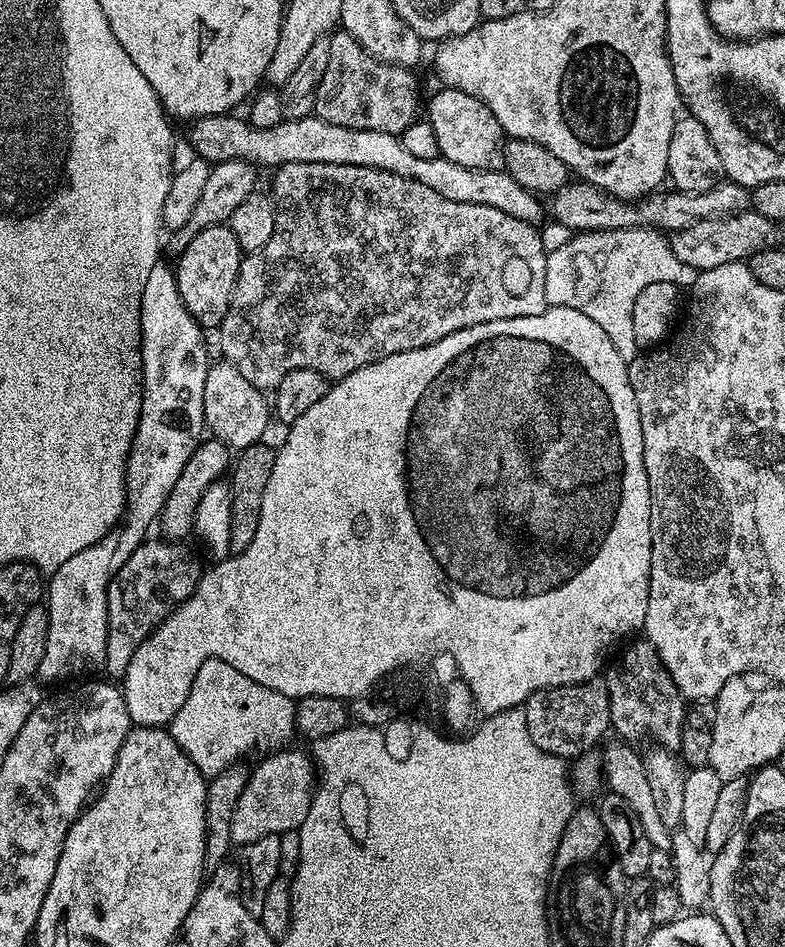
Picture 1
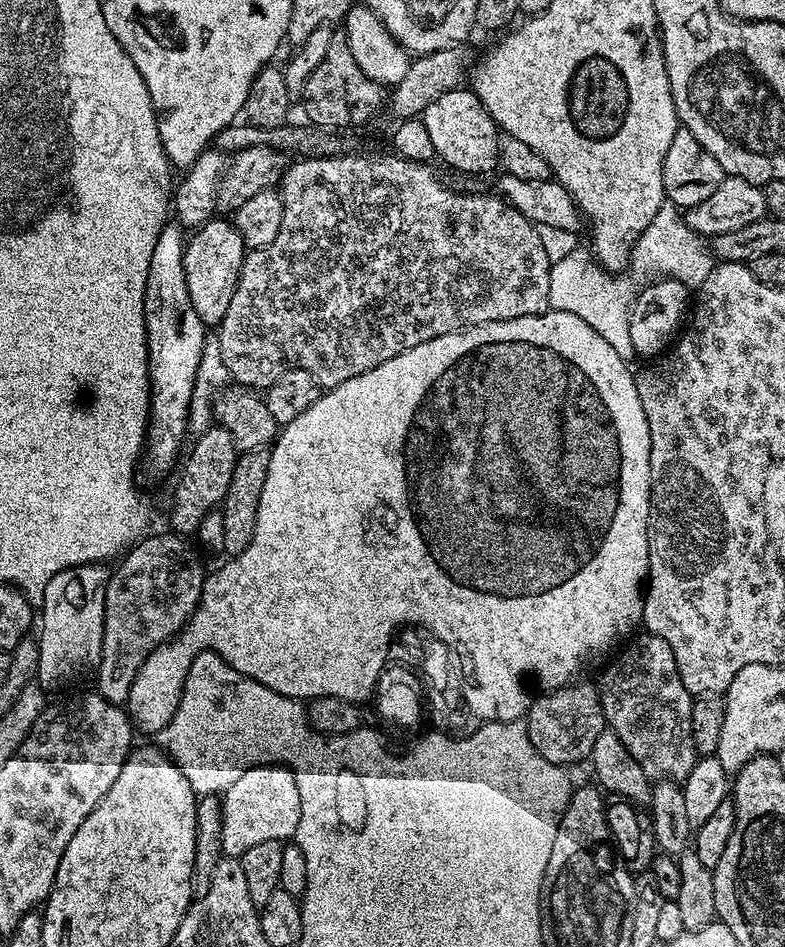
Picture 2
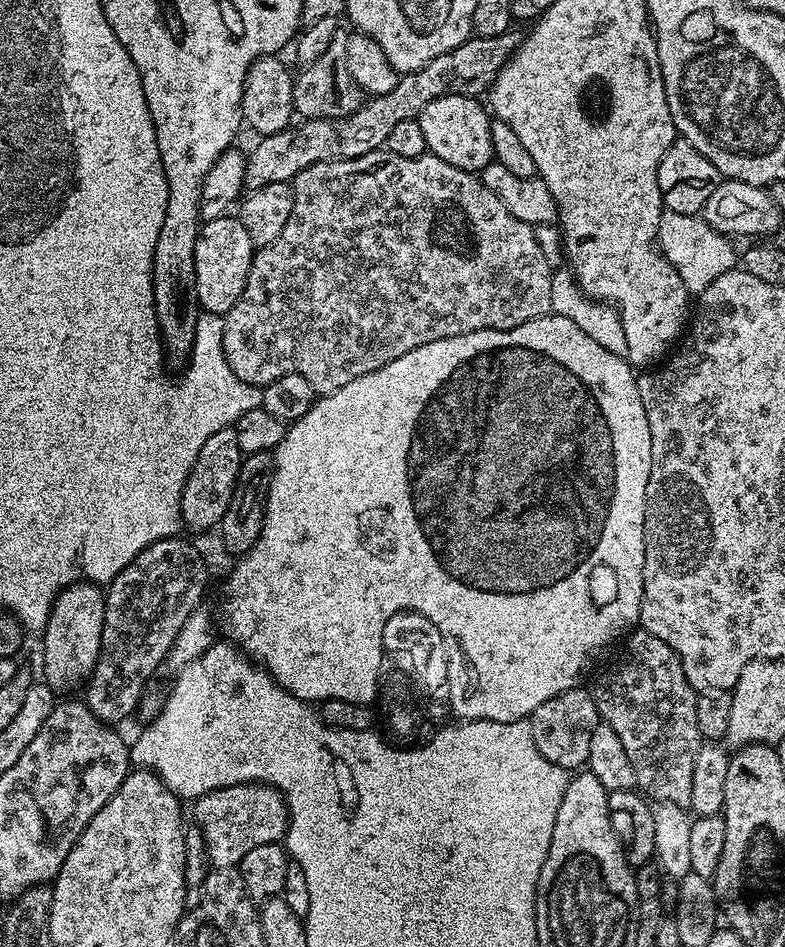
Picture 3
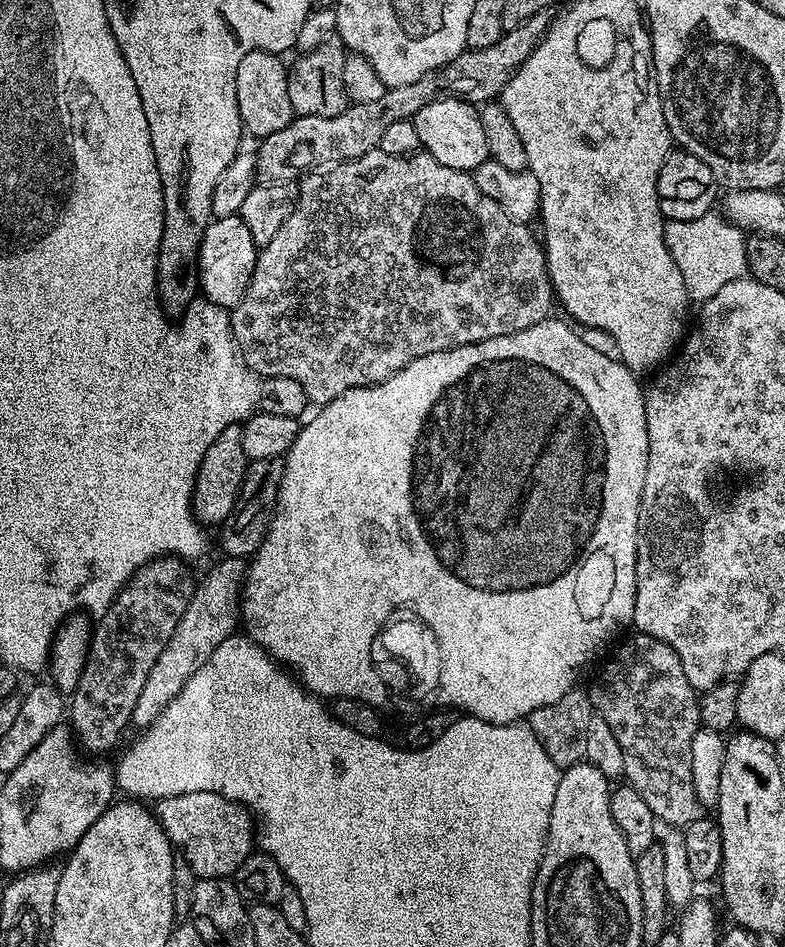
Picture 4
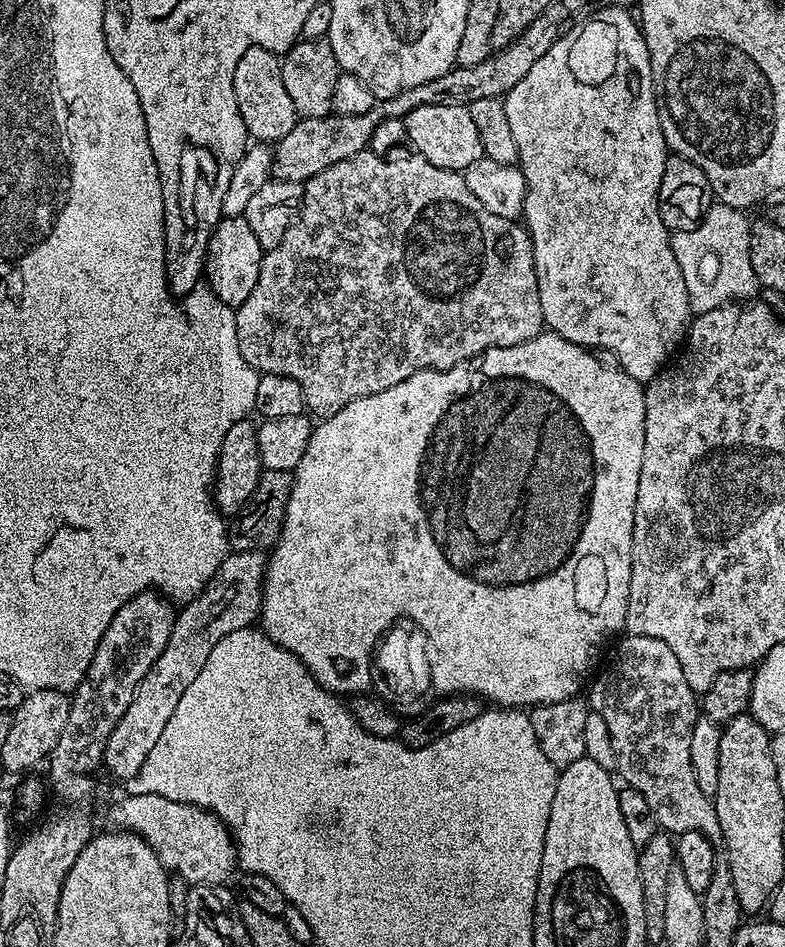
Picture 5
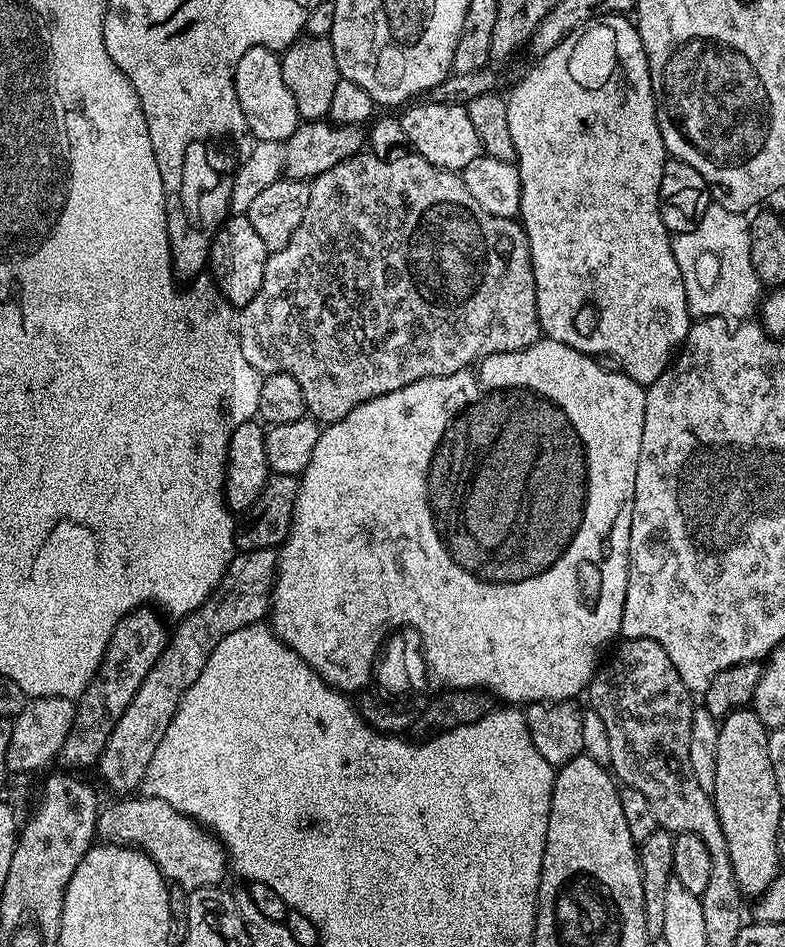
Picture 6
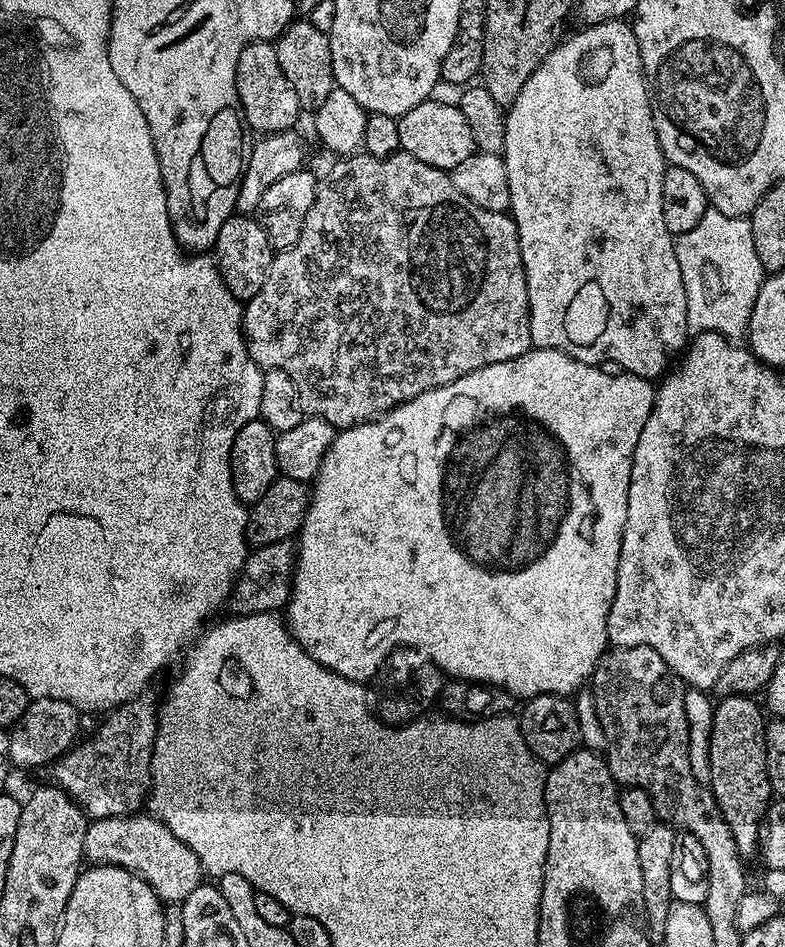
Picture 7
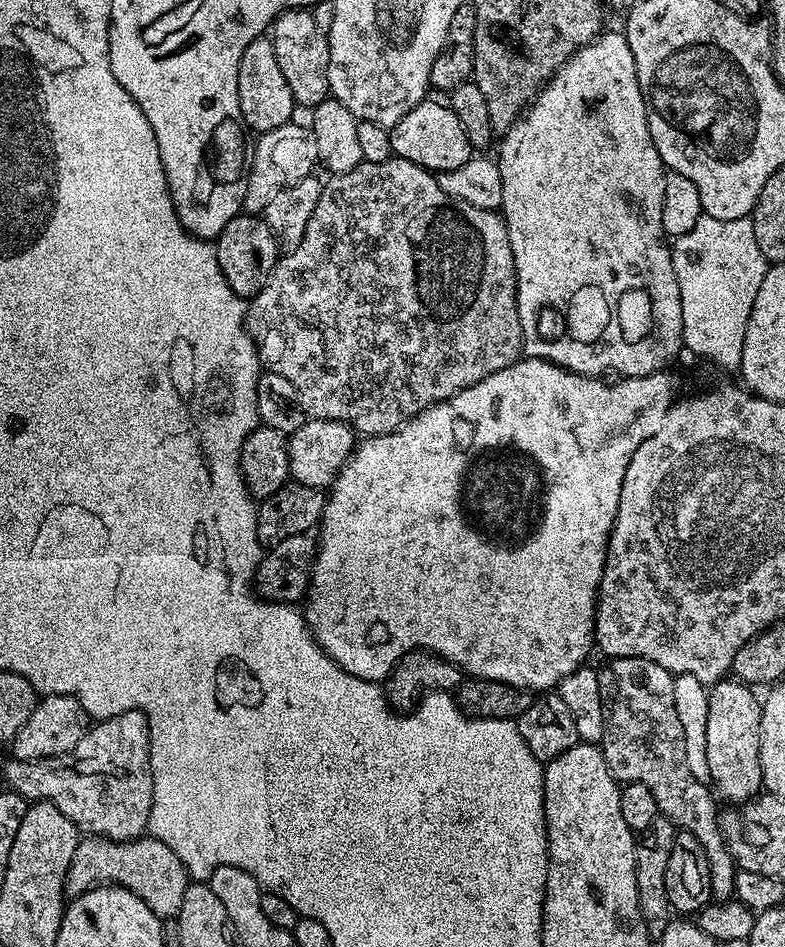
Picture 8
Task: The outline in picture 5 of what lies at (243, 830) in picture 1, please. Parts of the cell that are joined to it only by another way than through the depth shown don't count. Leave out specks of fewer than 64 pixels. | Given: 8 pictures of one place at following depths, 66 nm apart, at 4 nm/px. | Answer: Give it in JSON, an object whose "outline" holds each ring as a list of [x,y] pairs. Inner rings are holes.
{"outline":[[[124,794],[124,797],[113,806],[108,812],[108,820],[113,829],[123,830],[125,832],[134,832],[140,835],[144,841],[146,841],[151,848],[156,852],[156,856],[164,863],[165,869],[169,873],[176,873],[185,880],[186,884],[189,886],[195,886],[198,884],[218,884],[223,885],[224,880],[232,872],[232,867],[235,869],[237,867],[238,861],[236,859],[236,845],[232,839],[232,833],[228,827],[222,823],[221,820],[213,812],[206,811],[205,808],[195,808],[192,804],[183,804],[182,802],[174,802],[170,798],[162,798],[162,794],[138,794],[137,796],[131,794]]]}

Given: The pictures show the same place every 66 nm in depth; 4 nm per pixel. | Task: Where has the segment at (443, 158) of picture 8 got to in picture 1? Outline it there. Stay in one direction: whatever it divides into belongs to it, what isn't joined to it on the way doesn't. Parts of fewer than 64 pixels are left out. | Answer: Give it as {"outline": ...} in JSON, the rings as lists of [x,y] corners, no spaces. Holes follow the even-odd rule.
{"outline":[[[441,87],[439,91],[433,94],[429,104],[427,101],[426,119],[434,126],[440,155],[450,162],[458,162],[458,166],[470,166],[474,170],[503,169],[506,133],[498,118],[494,118],[490,106],[462,90]]]}

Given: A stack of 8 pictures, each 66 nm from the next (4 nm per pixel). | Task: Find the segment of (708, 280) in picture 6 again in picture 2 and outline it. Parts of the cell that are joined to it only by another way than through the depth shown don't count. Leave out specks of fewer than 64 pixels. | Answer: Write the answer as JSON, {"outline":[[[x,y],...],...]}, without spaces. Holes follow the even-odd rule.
{"outline":[[[666,202],[654,214],[650,226],[642,230],[642,234],[632,244],[630,257],[631,271],[636,271],[640,276],[648,278],[667,278],[682,282],[689,290],[699,288],[714,267],[714,252],[706,245],[705,237],[699,236],[682,218],[681,209],[675,204]]]}

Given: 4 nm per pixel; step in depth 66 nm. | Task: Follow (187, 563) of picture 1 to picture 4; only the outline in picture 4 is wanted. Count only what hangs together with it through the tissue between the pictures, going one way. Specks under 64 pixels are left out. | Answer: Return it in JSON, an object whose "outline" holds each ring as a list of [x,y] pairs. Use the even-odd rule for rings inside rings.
{"outline":[[[179,556],[155,557],[134,573],[104,615],[99,617],[89,644],[87,664],[71,695],[68,708],[73,735],[85,753],[98,754],[110,749],[117,742],[122,730],[129,727],[134,706],[142,694],[150,670],[165,649],[171,634],[174,634],[178,622],[182,622],[182,614],[186,614],[186,606],[194,591],[194,576],[192,580],[192,572],[187,567],[191,568]]]}

